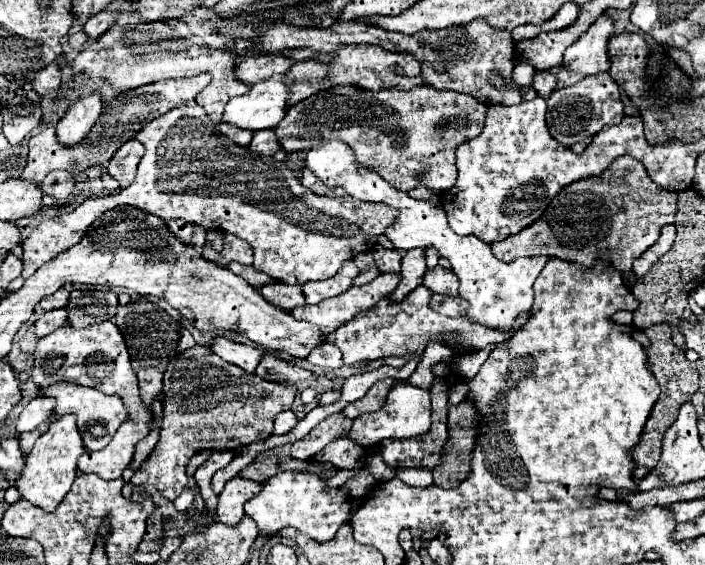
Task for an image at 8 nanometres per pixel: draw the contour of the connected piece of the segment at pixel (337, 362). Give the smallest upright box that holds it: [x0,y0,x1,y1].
[308,344,342,368]

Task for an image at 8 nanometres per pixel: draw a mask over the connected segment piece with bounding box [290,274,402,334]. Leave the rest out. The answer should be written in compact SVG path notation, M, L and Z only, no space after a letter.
M380 274L366 286L352 286L340 296L326 298L314 306L298 306L290 314L298 320L314 322L324 334L330 334L338 326L350 322L350 318L354 318L354 314L358 314L360 310L368 310L370 306L376 306L382 298L392 294L400 278L400 274Z

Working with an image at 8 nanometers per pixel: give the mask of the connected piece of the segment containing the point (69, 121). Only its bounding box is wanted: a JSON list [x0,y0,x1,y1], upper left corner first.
[56,92,102,146]

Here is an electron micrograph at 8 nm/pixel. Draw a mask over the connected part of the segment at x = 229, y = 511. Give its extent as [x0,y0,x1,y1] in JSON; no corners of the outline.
[216,476,262,526]

